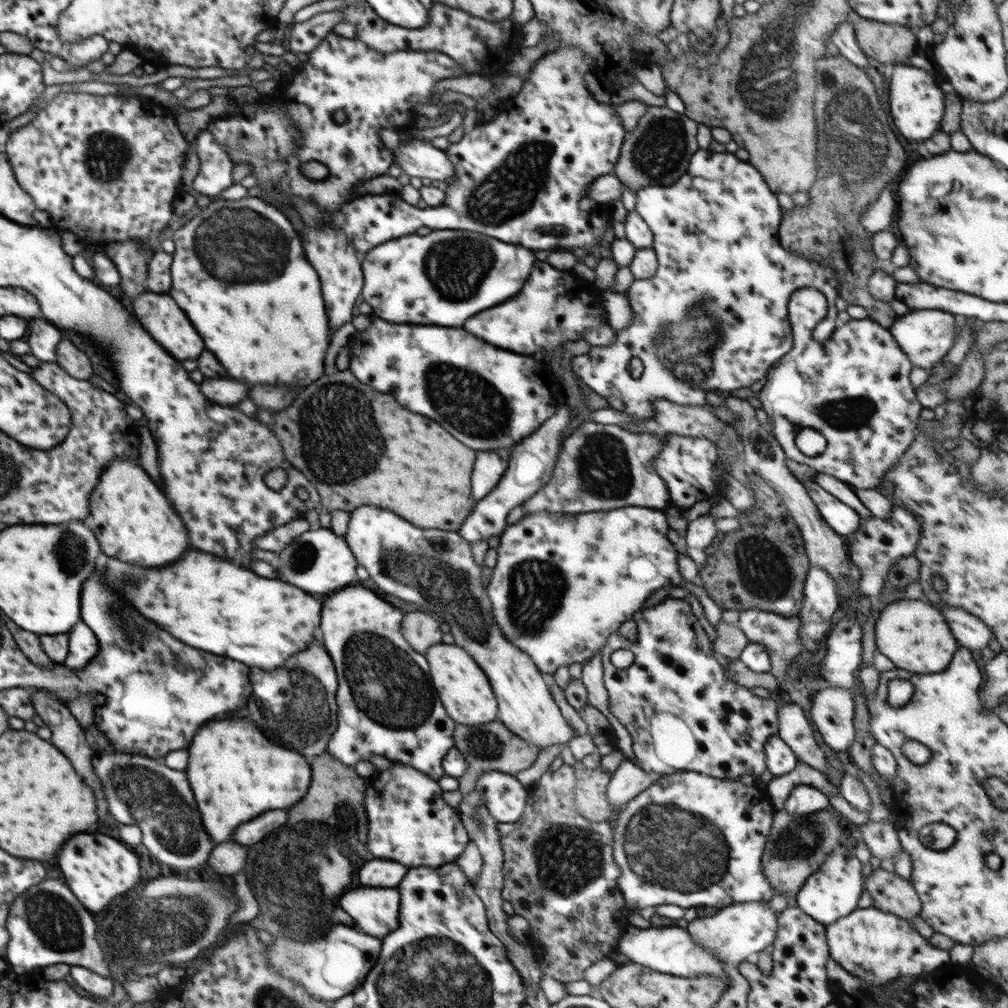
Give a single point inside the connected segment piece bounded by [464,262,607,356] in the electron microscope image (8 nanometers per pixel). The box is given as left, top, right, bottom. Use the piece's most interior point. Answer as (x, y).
(554, 306)

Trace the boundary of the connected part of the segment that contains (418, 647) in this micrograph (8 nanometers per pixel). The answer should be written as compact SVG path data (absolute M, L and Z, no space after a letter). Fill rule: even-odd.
M426 612L406 614L401 624L401 633L408 644L420 654L425 655L432 644L442 642L440 624Z

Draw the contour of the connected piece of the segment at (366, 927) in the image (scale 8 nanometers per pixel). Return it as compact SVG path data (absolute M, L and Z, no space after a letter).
M360 885L342 896L341 907L364 934L384 938L399 925L400 893L397 887Z

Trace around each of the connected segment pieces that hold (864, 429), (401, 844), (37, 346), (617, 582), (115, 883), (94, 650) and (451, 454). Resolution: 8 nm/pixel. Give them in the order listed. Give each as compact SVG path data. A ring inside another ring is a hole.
M806 287L795 290L792 293L789 300L789 321L793 332L792 350L780 358L768 371L766 379L764 380L764 386L757 395L762 403L761 408L766 411L766 414L769 416L769 422L772 424L771 430L773 431L773 439L781 446L786 458L796 460L796 462L800 462L800 464L808 464L816 473L830 475L830 477L836 478L840 482L849 484L854 490L878 489L878 484L884 479L884 475L900 462L902 455L908 450L912 442L914 442L918 432L917 427L919 423L922 422L920 413L922 412L923 406L918 402L915 393L916 388L912 386L909 379L909 374L912 372L914 366L906 354L904 354L904 351L899 347L899 342L896 342L896 339L892 336L889 329L870 318L862 320L850 319L845 324L839 323L827 341L823 343L816 342L811 334L814 327L826 316L826 312L827 298L824 296L824 293L821 293L817 288ZM802 428L813 428L827 438L827 447L822 455L806 456L798 450L798 447L794 444L794 438L796 438L796 434L798 434Z
M391 762L392 767L378 770L366 780L365 809L368 821L367 848L374 858L395 860L408 869L414 867L436 867L455 862L465 851L469 842L467 830L461 822L458 810L443 799L443 790L435 780L403 762Z
M42 316L35 319L27 319L30 334L27 343L30 352L38 360L56 363L57 344L65 340L61 330L47 322Z
M626 506L620 510L608 510L606 512L590 512L590 514L561 514L561 513L535 513L525 515L518 523L507 525L500 537L500 546L496 548L498 554L496 566L492 570L492 578L488 584L488 596L492 600L492 612L494 620L498 622L502 634L510 640L514 646L523 650L534 661L534 664L545 672L553 675L556 669L561 666L570 666L574 663L584 664L589 661L606 644L608 637L619 630L626 621L633 619L633 615L641 610L645 600L654 592L662 594L670 586L686 588L691 594L696 596L703 606L704 614L712 626L718 625L722 617L722 608L708 594L708 591L702 586L690 586L680 574L678 568L679 553L674 548L673 543L668 539L668 530L670 529L666 514L661 510L648 509L647 507Z
M78 834L62 848L62 872L74 896L92 912L104 910L116 896L134 888L140 880L140 862L122 842L104 834Z
M78 622L70 632L69 653L62 663L70 670L84 668L98 654L98 640L84 622Z
M350 370L338 371L335 374L322 376L316 382L312 382L306 390L300 390L298 398L292 402L292 406L287 406L281 411L272 413L274 424L270 424L273 433L280 439L286 460L297 468L304 477L316 488L320 496L321 505L326 507L329 512L334 510L344 510L352 513L358 506L382 506L388 508L392 512L396 512L398 516L402 516L404 520L412 522L414 526L420 528L440 528L446 531L458 531L462 522L468 518L468 514L472 513L472 508L476 506L476 502L470 496L470 474L472 474L472 466L476 460L476 452L470 450L468 446L464 446L462 442L458 442L454 436L450 436L440 424L436 424L430 418L424 418L420 414L412 414L410 410L406 410L404 406L400 406L392 394L380 394L376 390L372 390L370 386L362 384Z

